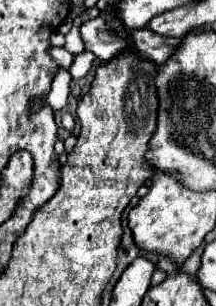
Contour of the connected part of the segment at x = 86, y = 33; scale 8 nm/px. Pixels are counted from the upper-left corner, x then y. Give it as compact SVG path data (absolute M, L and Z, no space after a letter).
M101 17L87 19L79 27L79 33L83 39L85 51L91 51L101 61L109 61L109 57L113 57L125 49L125 41L121 37L117 37L113 31L109 31L105 25L105 19L101 19Z

